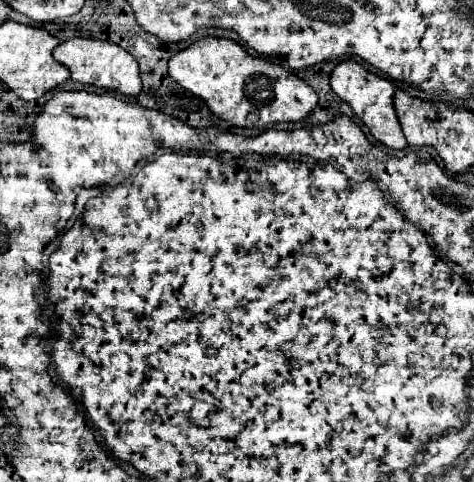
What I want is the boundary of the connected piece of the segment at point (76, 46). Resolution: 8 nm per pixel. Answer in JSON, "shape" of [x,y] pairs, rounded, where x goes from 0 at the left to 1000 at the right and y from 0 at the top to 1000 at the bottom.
{"shape":[[[158,77],[120,93],[112,102],[112,118],[116,127],[124,127],[150,147],[154,168],[205,176],[205,180],[247,189],[259,197],[289,197],[297,189],[297,160],[293,160],[293,139],[289,139],[285,118],[234,85]]]}

